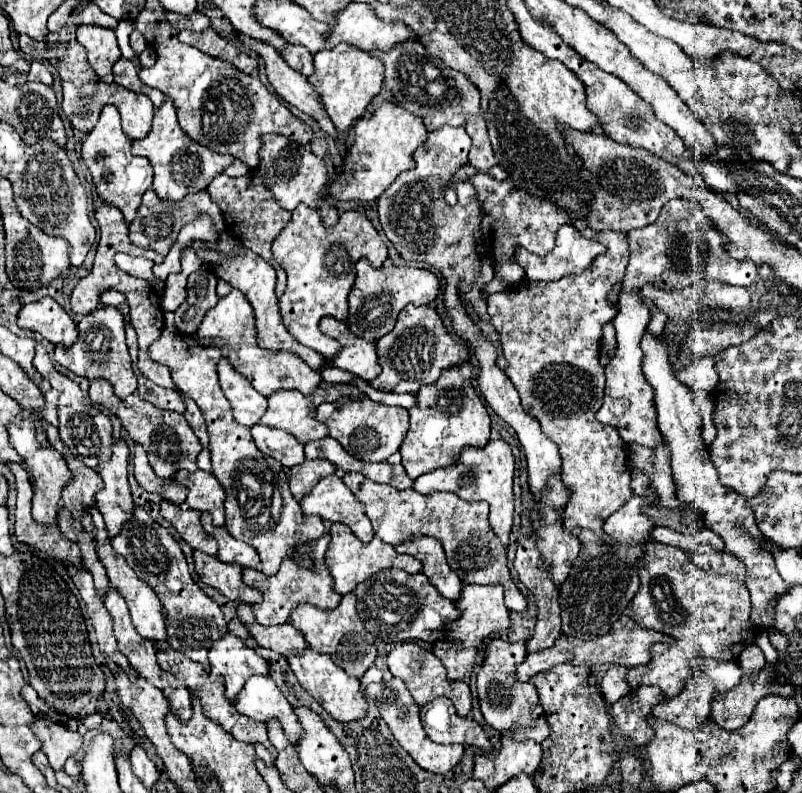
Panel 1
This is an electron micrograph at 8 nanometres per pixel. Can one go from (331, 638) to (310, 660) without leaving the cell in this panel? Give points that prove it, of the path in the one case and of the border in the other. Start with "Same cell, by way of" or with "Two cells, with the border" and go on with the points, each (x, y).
Two cells, with the border (307, 647), (317, 650), (320, 654), (328, 654), (334, 661), (334, 664), (345, 670), (348, 676), (353, 676), (360, 680)

